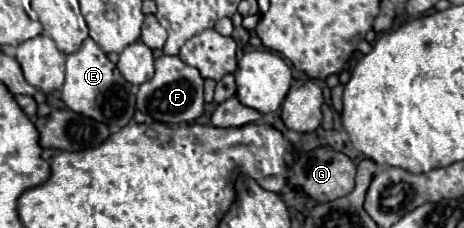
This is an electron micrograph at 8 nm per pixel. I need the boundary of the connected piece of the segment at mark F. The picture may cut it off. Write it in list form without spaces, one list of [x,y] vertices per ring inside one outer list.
[[[161,56],[155,60],[155,76],[139,86],[137,108],[155,122],[187,124],[203,114],[203,76],[197,68],[185,64],[179,56]]]

